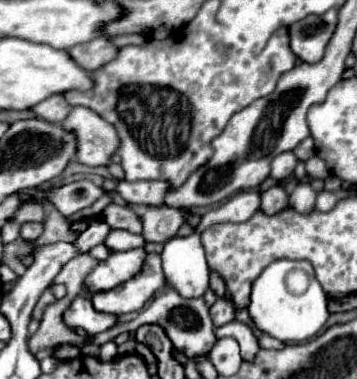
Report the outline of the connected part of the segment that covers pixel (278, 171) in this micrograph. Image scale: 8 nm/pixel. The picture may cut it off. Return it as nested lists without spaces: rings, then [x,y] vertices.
[[[283,152],[283,154],[279,154],[279,156],[273,158],[273,162],[271,162],[271,174],[269,176],[279,182],[279,180],[283,180],[283,178],[287,178],[287,176],[293,174],[295,164],[297,164],[295,154],[293,152]]]

